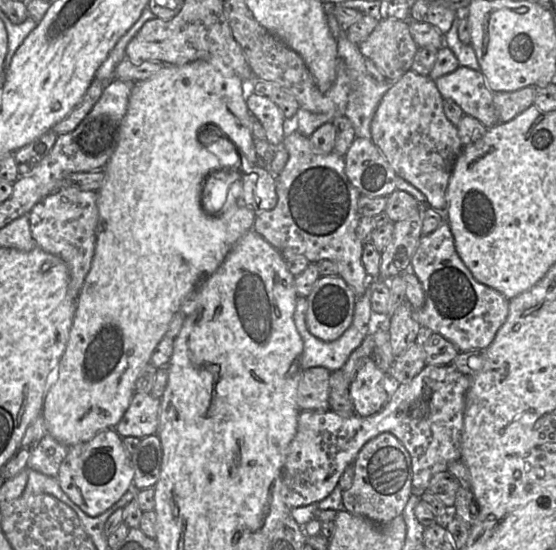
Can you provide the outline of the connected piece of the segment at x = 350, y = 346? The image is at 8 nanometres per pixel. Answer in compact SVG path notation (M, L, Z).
M370 287L358 298L354 311L354 318L348 329L336 340L325 342L313 336L307 327L306 313L308 308L307 298L298 296L294 312L294 321L298 333L303 341L303 353L301 356L301 367L303 370L313 367L325 367L330 372L340 370L350 355L362 344L365 337L370 333L370 320L376 317L372 311Z

